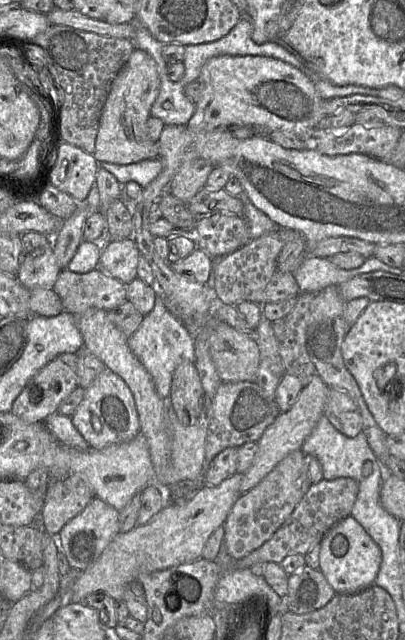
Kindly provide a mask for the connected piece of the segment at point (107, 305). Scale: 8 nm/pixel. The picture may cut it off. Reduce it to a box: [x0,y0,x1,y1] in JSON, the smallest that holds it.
[52,268,127,314]

